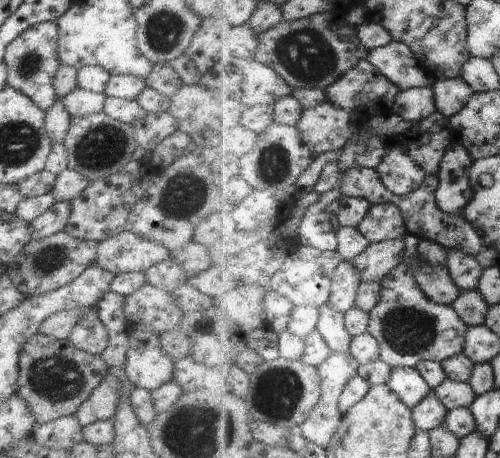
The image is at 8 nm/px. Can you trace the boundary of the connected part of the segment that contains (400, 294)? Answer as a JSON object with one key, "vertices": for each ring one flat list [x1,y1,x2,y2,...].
{"vertices":[[412,233,405,236,406,259,381,282,383,286,380,304,370,312,369,331,378,339,382,359,394,367,416,367,422,360,438,360,441,363,466,352,466,334,469,325,453,305,432,300,416,278,415,262,421,259,420,245,423,239]]}

